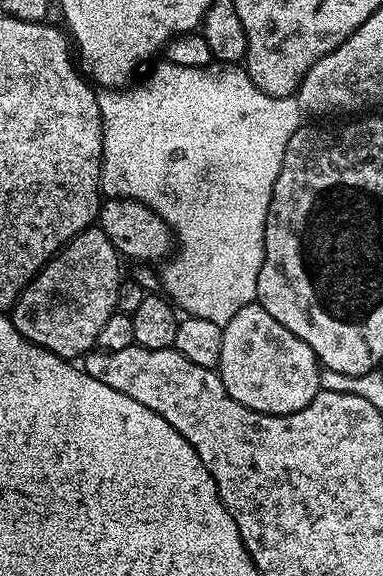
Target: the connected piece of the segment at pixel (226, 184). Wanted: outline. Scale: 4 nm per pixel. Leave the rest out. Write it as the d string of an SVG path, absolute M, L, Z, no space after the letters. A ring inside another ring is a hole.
M168 60L162 63L152 67L154 70L146 82L138 81L128 88L105 88L98 93L105 140L101 189L109 196L135 198L145 203L170 227L189 229L190 240L197 242L193 267L182 282L180 268L167 267L164 293L182 311L185 309L186 315L224 324L239 308L254 305L257 277L265 259L265 225L275 180L279 180L291 136L303 125L303 107L296 97L276 98L264 94L237 64L225 64L217 68L221 70L213 70L174 66Z

